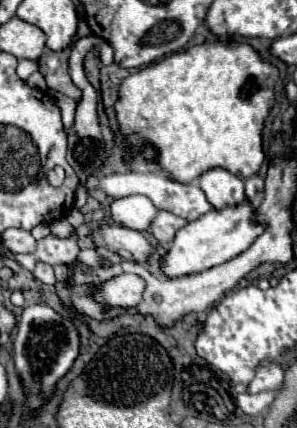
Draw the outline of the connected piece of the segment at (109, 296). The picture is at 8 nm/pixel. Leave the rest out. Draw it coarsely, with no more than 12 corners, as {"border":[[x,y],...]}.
{"border":[[117,275],[93,291],[105,309],[135,309],[143,299],[139,275]]}

